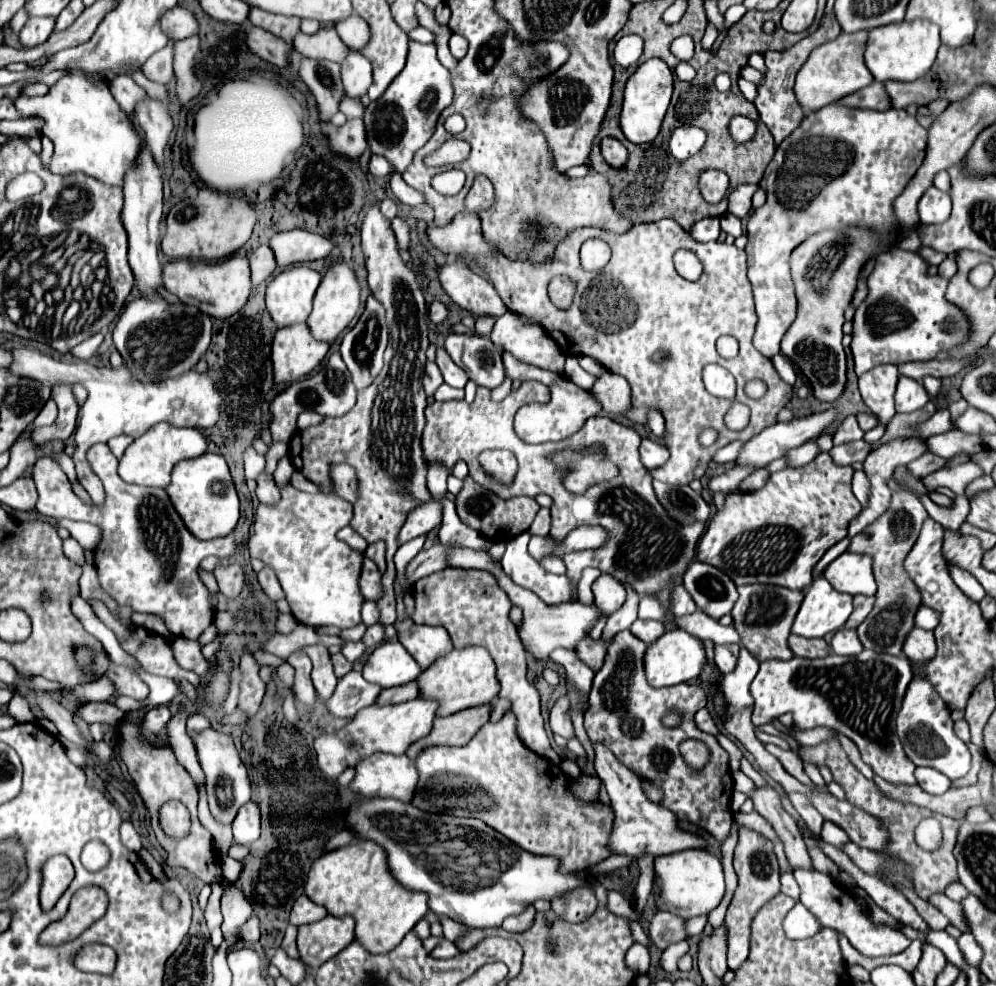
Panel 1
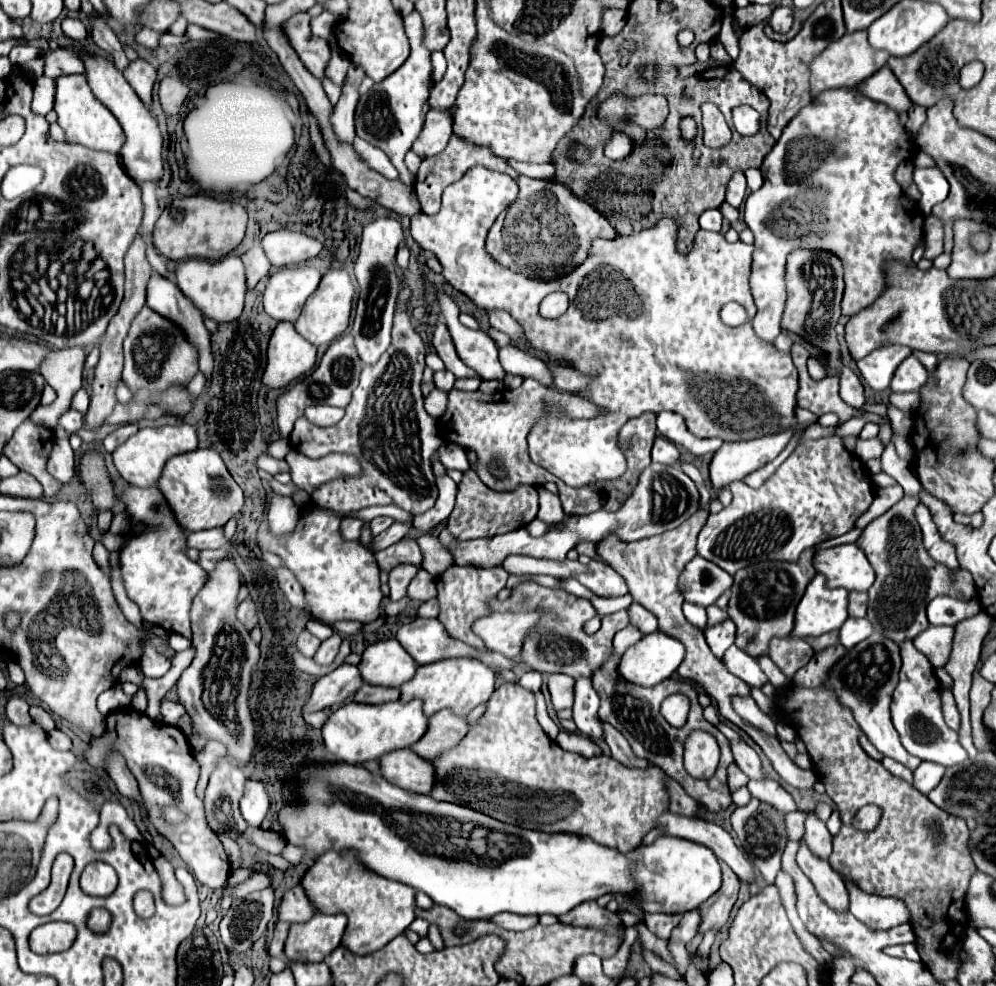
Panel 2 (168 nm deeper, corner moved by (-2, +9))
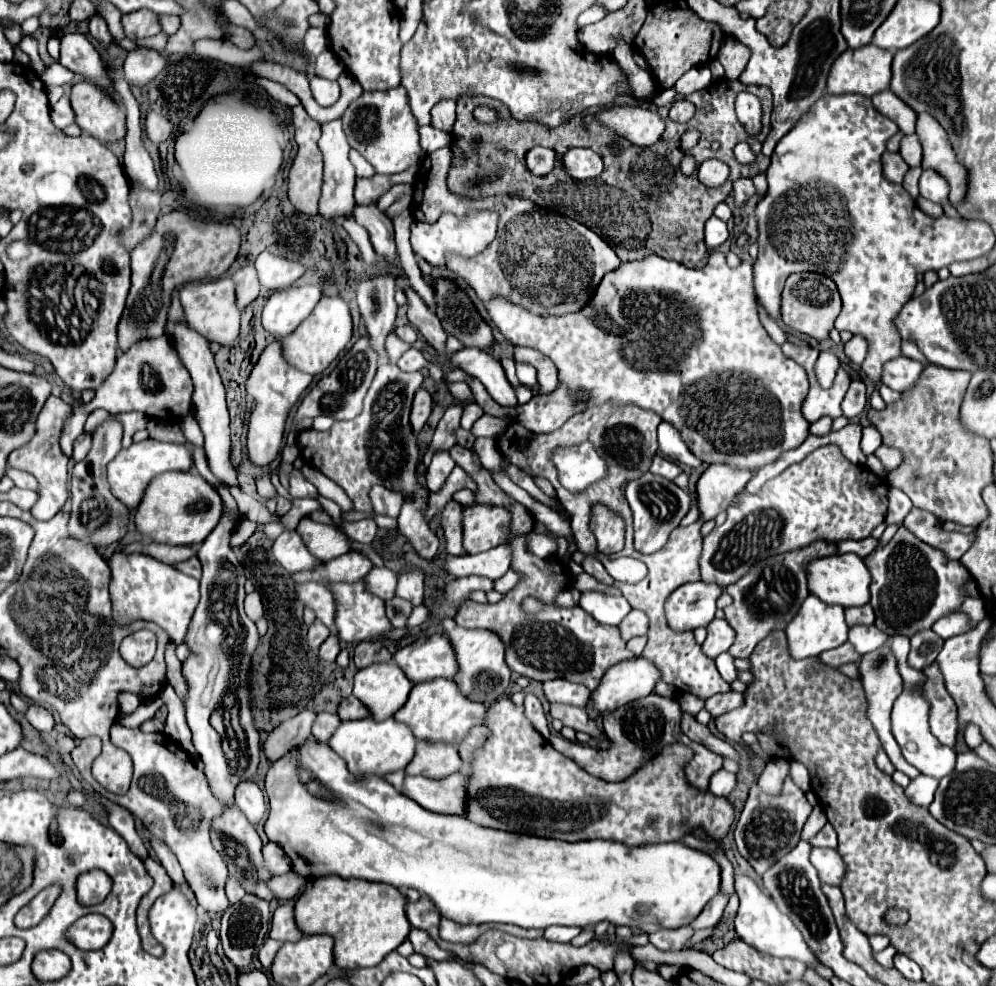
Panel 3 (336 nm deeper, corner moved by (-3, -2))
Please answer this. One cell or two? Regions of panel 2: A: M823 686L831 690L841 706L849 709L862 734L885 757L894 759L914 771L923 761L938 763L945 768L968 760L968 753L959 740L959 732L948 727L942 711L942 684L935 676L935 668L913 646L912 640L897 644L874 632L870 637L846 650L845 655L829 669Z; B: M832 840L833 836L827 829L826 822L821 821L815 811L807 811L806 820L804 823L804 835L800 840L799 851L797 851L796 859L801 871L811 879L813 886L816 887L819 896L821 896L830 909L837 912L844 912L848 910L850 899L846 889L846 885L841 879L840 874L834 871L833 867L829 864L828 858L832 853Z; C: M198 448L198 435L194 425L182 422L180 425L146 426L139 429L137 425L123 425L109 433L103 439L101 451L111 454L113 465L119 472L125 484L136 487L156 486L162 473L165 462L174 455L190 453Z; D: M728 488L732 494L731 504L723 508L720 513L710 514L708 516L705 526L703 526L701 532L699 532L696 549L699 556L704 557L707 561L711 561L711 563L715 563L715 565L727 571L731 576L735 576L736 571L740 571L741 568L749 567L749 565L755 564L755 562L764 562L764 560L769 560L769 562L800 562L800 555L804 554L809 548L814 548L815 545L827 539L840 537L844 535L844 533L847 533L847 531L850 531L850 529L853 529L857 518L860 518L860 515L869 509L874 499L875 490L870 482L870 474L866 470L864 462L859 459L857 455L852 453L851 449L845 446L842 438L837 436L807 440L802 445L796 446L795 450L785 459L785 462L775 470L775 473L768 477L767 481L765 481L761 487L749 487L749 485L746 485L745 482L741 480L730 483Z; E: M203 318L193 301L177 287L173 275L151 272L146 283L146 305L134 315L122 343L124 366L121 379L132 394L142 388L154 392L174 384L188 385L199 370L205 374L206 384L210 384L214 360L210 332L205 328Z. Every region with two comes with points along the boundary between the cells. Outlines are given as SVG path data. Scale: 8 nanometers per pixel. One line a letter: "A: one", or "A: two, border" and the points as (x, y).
A: two, border (900, 644), (901, 666), (898, 683), (892, 693), (889, 714), (900, 743), (922, 761)
B: two, border (804, 837), (804, 841), (812, 852), (821, 858), (827, 859)
C: two, border (139, 429), (135, 434), (129, 436), (112, 454)
D: one
E: two, border (146, 305), (171, 319), (183, 330), (199, 353), (197, 359), (200, 369)

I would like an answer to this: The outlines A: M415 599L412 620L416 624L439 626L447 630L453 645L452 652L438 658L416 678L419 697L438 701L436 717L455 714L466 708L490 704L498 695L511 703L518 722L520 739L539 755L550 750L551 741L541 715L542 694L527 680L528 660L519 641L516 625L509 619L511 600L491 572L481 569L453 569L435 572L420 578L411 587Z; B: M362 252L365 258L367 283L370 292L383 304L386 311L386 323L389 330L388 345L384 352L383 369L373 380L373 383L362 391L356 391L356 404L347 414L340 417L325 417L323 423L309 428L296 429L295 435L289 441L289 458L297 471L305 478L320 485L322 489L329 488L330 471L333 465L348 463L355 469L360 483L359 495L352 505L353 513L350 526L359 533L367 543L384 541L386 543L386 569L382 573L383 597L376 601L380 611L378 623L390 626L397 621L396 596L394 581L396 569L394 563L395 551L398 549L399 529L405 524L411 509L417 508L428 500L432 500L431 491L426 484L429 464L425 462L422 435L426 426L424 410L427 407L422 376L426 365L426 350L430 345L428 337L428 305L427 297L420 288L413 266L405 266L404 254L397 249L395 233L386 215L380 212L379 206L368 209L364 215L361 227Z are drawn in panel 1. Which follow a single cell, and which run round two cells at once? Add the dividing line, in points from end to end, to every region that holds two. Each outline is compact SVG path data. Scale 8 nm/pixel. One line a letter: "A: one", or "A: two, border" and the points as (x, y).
A: two, border (454, 649), (469, 645), (486, 649), (494, 663), (499, 686), (498, 694)
B: one

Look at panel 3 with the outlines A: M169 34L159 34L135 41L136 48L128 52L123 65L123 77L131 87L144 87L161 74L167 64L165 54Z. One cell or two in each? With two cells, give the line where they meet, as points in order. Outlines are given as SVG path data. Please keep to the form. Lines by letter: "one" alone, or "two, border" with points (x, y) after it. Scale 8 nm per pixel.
A: two, border (137, 45), (151, 46), (164, 54)

